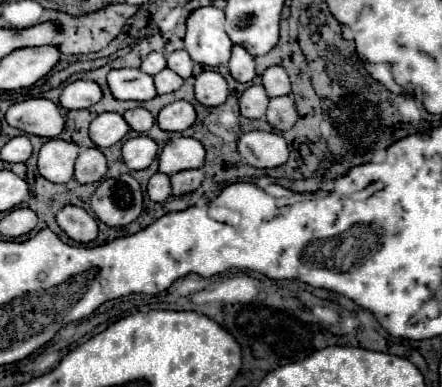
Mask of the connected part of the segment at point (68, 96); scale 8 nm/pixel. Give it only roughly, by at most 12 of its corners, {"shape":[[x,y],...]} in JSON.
{"shape":[[75,80],[63,88],[59,104],[89,108],[103,98],[95,82]]}

